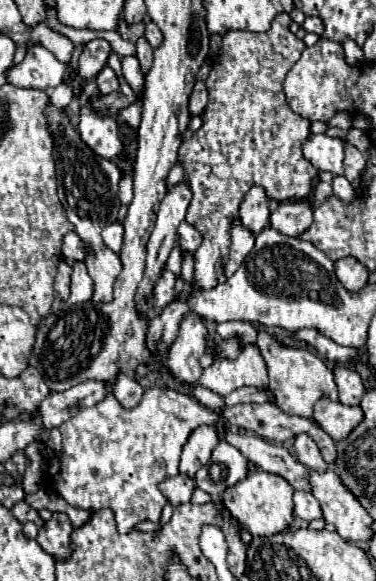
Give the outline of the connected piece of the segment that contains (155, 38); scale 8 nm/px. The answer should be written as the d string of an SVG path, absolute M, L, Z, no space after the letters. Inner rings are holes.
M148 20L148 22L146 22L146 32L144 32L144 38L150 42L150 46L152 46L152 48L158 48L158 46L162 44L162 40L164 40L162 32L158 30L158 26L156 26L152 20Z

